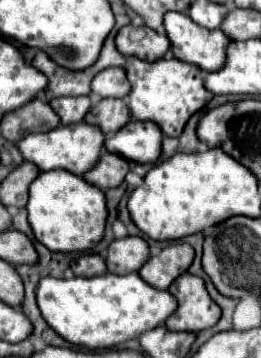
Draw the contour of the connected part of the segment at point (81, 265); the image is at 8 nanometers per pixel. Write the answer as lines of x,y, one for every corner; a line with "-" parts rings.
83,255
71,263
71,271
79,277
97,277
107,273
105,259
99,255

